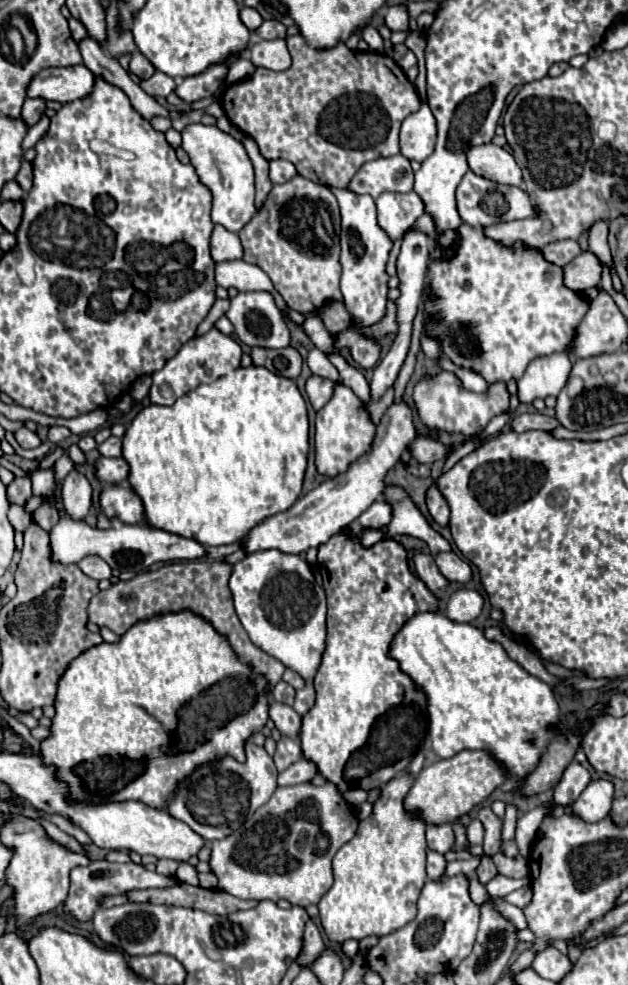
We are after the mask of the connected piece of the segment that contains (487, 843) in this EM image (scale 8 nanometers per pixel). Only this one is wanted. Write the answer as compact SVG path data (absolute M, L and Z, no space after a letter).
M482 808L478 820L484 824L484 854L494 856L502 844L502 818L498 818L490 808Z

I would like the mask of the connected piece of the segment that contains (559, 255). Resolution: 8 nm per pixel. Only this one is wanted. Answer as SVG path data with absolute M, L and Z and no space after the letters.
M562 240L562 242L550 242L540 252L546 258L546 262L556 264L556 266L566 266L582 250L580 250L580 246L578 246L576 240Z

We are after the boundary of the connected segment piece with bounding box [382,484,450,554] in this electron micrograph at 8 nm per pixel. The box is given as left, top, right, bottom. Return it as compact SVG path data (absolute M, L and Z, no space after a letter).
M398 484L386 486L382 500L392 506L392 522L388 524L390 536L406 534L412 538L420 538L430 546L432 554L450 550L450 544L428 524L428 520L422 516L422 512L402 486Z

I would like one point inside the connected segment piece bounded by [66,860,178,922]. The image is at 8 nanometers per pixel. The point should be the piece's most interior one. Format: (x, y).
(87, 884)

